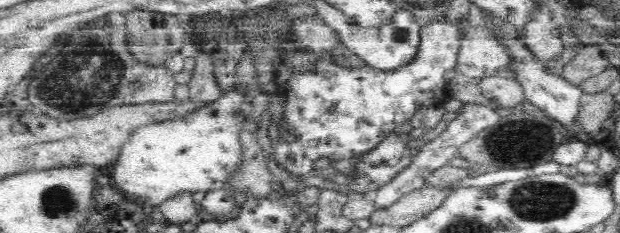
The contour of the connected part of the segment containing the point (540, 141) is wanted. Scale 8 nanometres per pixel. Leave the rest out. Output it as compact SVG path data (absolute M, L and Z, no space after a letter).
M515 112L493 126L487 127L462 144L458 148L457 156L465 158L478 167L481 165L497 166L499 170L507 168L530 168L537 162L552 160L552 152L563 143L570 143L575 136L558 126L549 116L540 113L526 114Z

